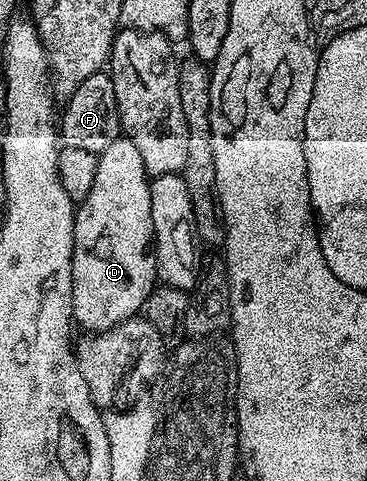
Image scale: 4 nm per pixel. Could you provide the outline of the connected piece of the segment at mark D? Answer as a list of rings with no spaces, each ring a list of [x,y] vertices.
[[[120,135],[116,141],[109,143],[103,153],[98,154],[97,176],[93,179],[93,187],[89,195],[81,202],[78,202],[75,210],[75,242],[73,243],[73,259],[71,260],[71,274],[73,283],[71,284],[71,315],[76,326],[79,325],[88,334],[94,335],[104,333],[113,327],[120,325],[122,321],[136,316],[146,306],[147,297],[152,289],[157,285],[157,274],[155,271],[155,255],[153,252],[153,219],[151,218],[151,183],[145,163],[141,163],[141,151],[133,147],[133,143],[125,135]]]

